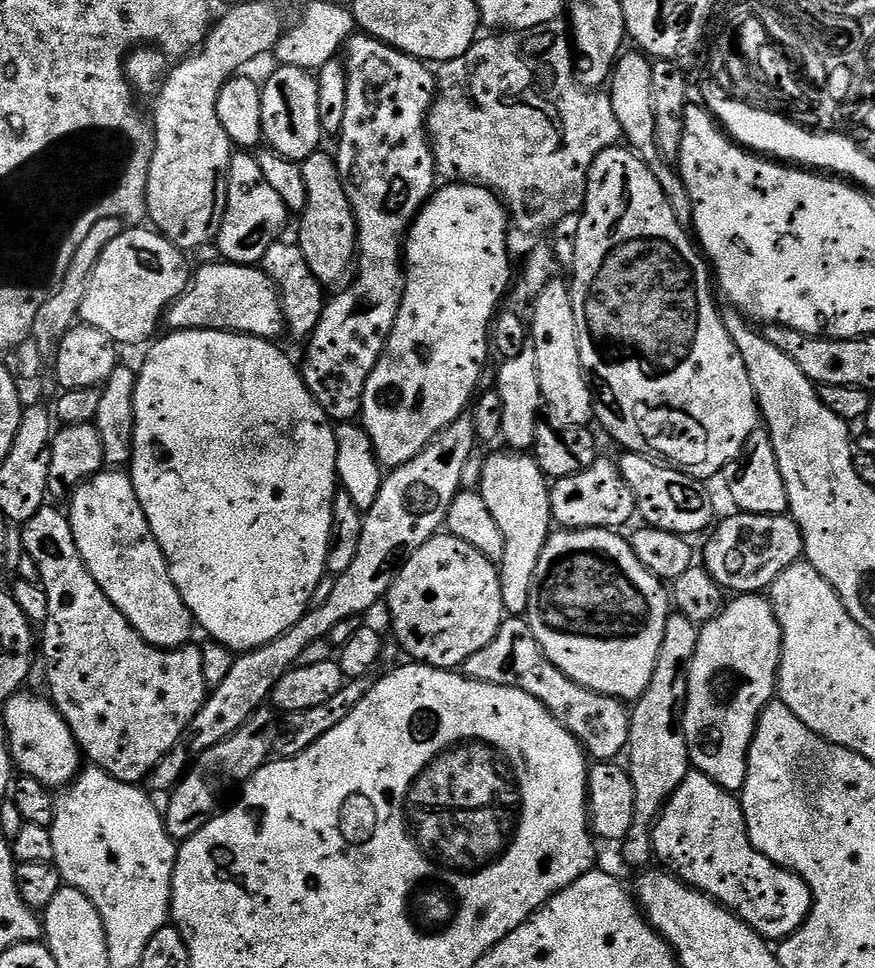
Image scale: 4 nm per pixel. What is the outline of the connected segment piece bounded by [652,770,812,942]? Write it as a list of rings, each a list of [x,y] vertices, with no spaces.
[[[689,771],[682,786],[678,786],[678,790],[664,805],[659,820],[652,825],[652,851],[655,859],[661,860],[665,864],[661,865],[671,875],[683,880],[693,890],[704,892],[725,908],[729,908],[769,942],[779,942],[794,935],[802,927],[812,908],[812,892],[808,889],[808,883],[795,872],[781,868],[770,858],[763,856],[752,845],[741,801],[733,793],[718,787],[702,772]]]

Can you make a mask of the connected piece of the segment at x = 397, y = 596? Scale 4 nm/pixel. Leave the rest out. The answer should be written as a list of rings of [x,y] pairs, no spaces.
[[[451,534],[433,536],[401,563],[396,581],[387,594],[387,604],[397,642],[412,655],[409,657],[415,663],[429,664],[431,668],[459,669],[470,654],[478,654],[478,650],[498,634],[506,619],[497,565],[474,550],[474,546]]]

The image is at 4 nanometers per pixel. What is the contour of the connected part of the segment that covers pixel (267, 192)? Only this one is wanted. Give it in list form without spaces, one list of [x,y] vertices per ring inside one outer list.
[[[252,154],[233,155],[232,164],[228,167],[228,208],[224,211],[218,237],[221,257],[230,264],[259,265],[266,250],[270,250],[270,246],[274,246],[274,242],[285,235],[284,227],[287,226],[288,219],[289,210],[282,198],[278,198],[278,193],[272,189],[270,182],[264,180],[259,159]]]

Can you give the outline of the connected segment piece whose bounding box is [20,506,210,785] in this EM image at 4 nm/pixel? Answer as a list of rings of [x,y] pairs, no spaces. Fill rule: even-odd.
[[[45,506],[42,510],[38,510],[38,514],[34,514],[34,518],[30,518],[22,525],[21,532],[24,532],[20,536],[21,542],[24,543],[23,551],[30,558],[34,558],[34,562],[40,571],[39,583],[46,590],[46,598],[50,602],[50,614],[42,626],[42,632],[44,632],[44,640],[42,636],[42,656],[44,652],[45,658],[48,659],[49,690],[47,689],[47,691],[50,693],[50,699],[56,705],[56,709],[62,714],[62,718],[70,726],[70,730],[74,734],[83,755],[87,759],[89,756],[92,759],[89,761],[95,767],[101,768],[103,772],[108,772],[111,776],[118,778],[122,782],[139,785],[151,777],[152,771],[160,765],[162,758],[166,758],[166,754],[170,749],[185,739],[186,733],[191,729],[194,718],[198,714],[198,710],[202,710],[202,706],[210,690],[204,685],[204,679],[202,678],[202,654],[200,653],[200,648],[196,646],[194,648],[192,648],[193,646],[156,648],[152,644],[147,644],[132,629],[127,618],[114,607],[110,602],[110,598],[106,598],[106,594],[100,589],[98,582],[94,582],[90,570],[84,565],[83,558],[78,554],[78,546],[74,542],[72,523],[63,511],[59,512],[58,509],[52,508],[52,506]]]

